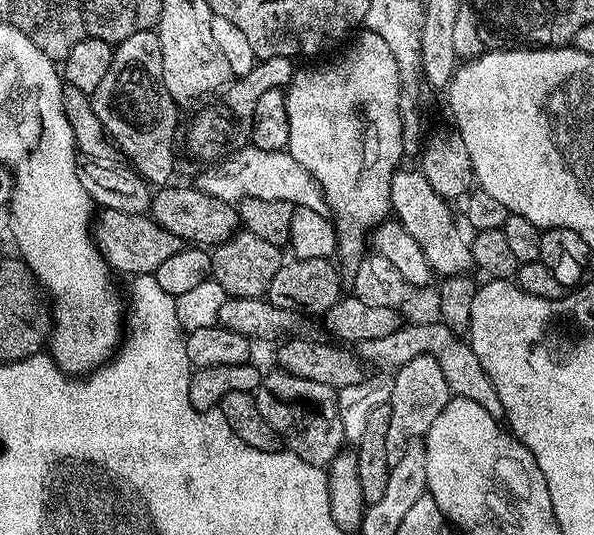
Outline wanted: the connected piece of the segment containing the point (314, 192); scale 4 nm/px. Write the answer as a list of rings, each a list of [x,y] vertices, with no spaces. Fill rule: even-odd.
[[[253,147],[238,149],[221,161],[203,168],[201,172],[196,187],[218,199],[233,203],[242,201],[245,197],[280,199],[284,203],[292,203],[296,207],[303,205],[321,213],[326,213],[328,209],[326,197],[322,194],[322,188],[318,186],[318,180],[308,171],[304,171],[304,167],[300,167],[300,163],[292,159],[289,151],[264,151]]]

